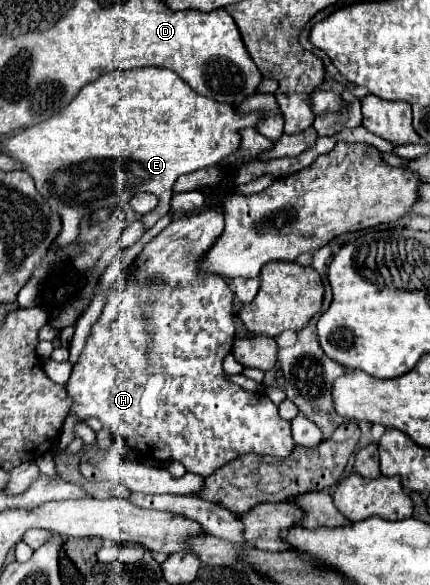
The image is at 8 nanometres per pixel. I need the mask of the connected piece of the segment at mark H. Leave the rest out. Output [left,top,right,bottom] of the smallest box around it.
[66,210,296,478]

